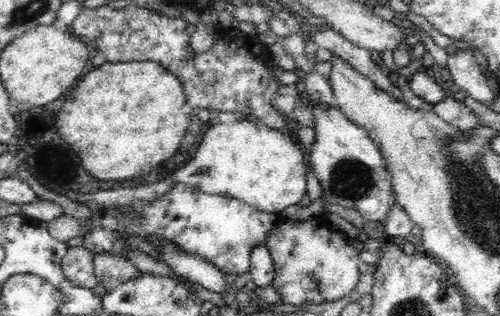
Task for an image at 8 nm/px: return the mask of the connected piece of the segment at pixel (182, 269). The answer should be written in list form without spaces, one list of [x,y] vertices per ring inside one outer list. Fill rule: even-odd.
[[[169,249],[164,252],[164,256],[160,259],[162,259],[176,275],[188,279],[190,283],[201,284],[206,290],[211,290],[222,295],[230,288],[227,275],[214,264],[206,263],[206,261],[196,259],[196,257],[178,254],[174,249]]]

